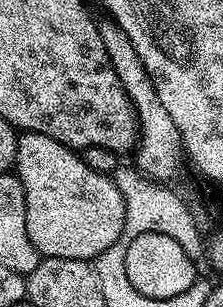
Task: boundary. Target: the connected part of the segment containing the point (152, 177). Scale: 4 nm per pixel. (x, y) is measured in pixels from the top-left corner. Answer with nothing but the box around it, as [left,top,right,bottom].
[98,20,184,184]

